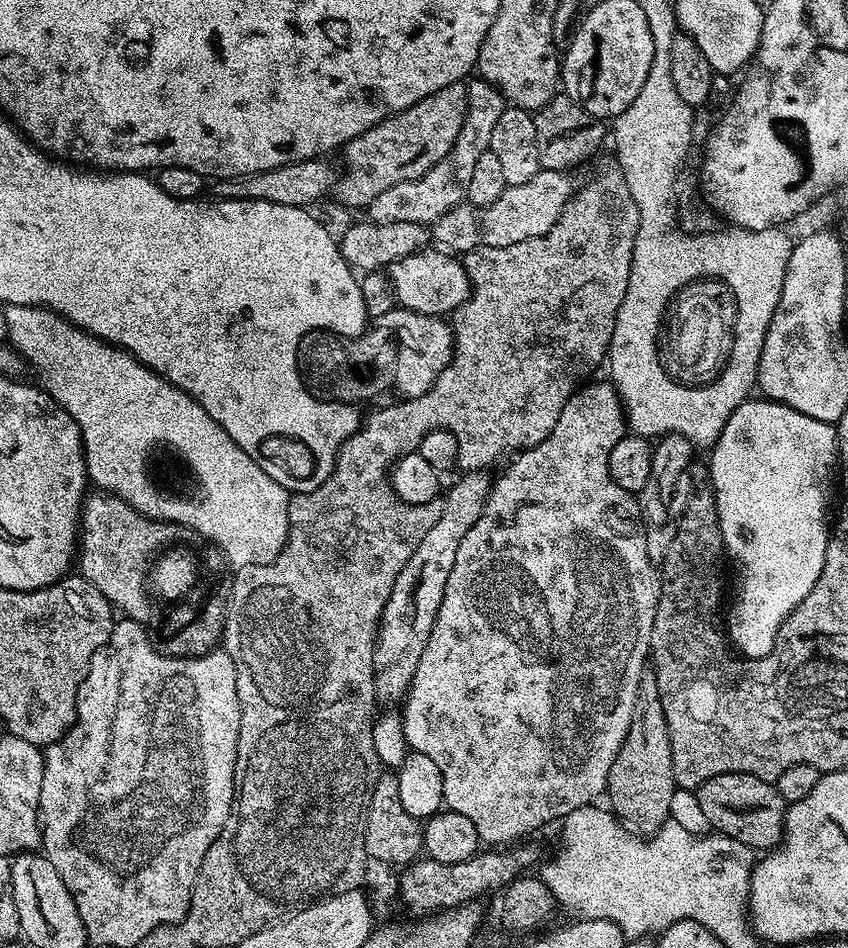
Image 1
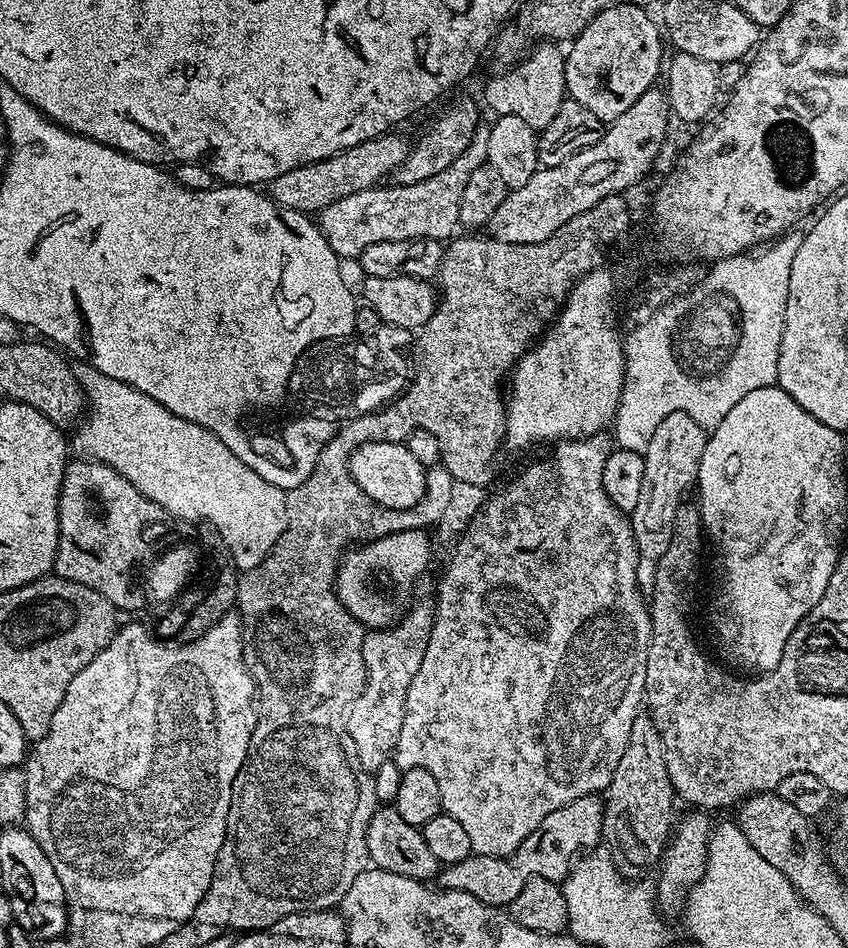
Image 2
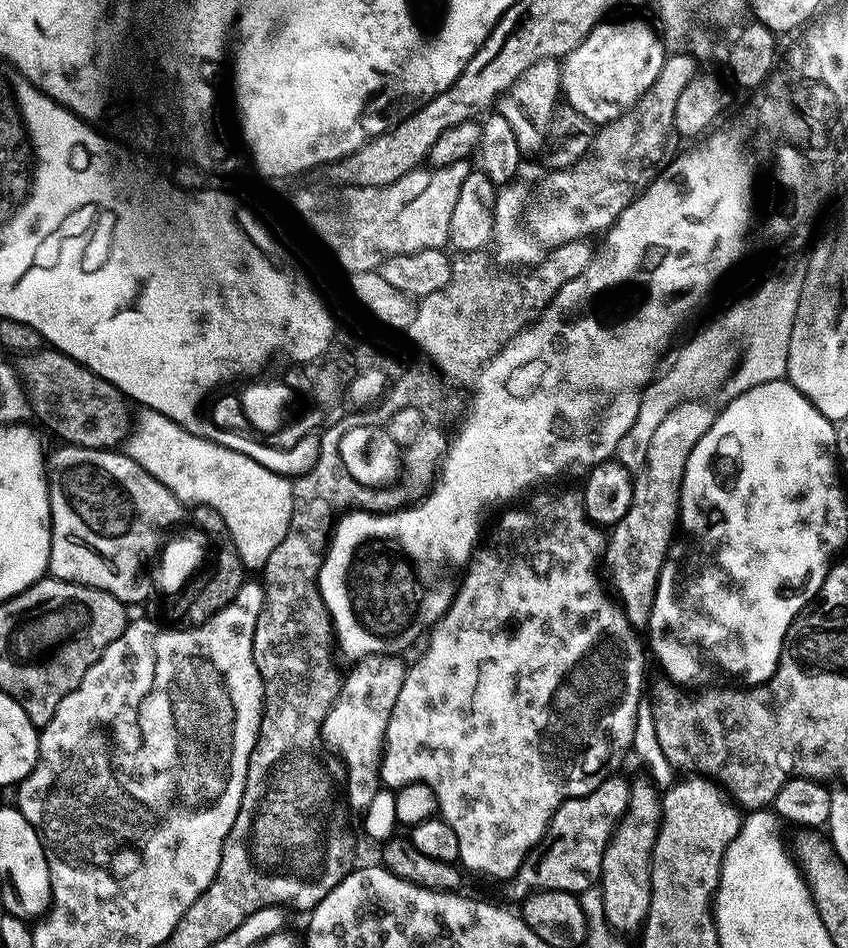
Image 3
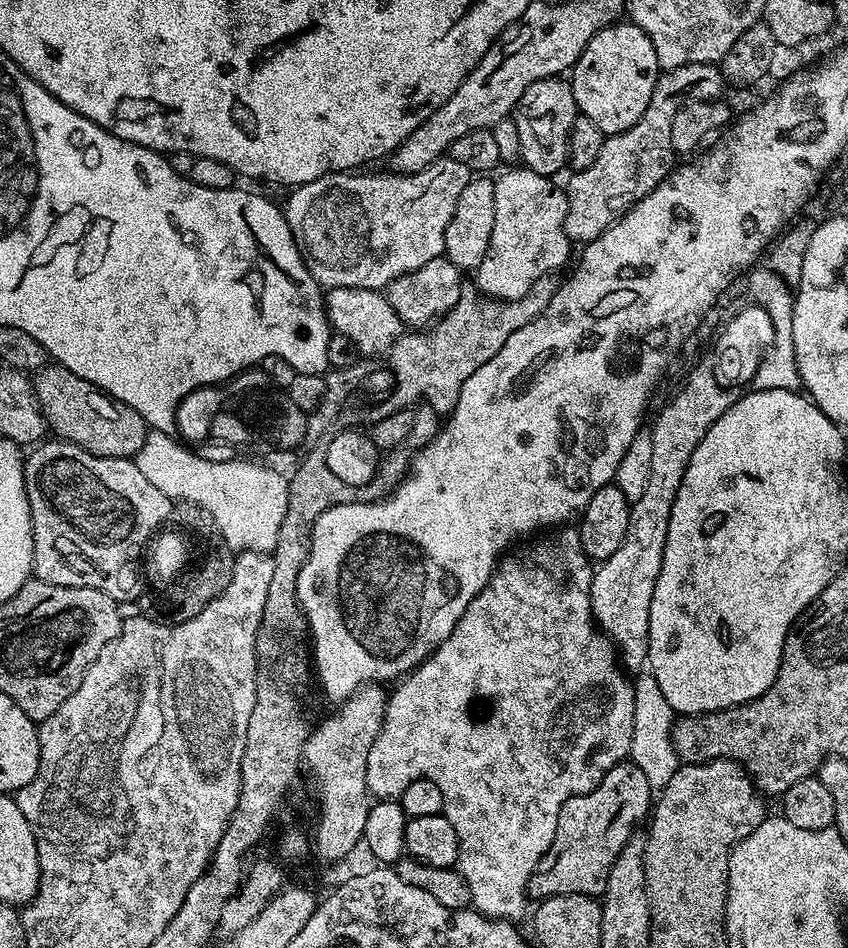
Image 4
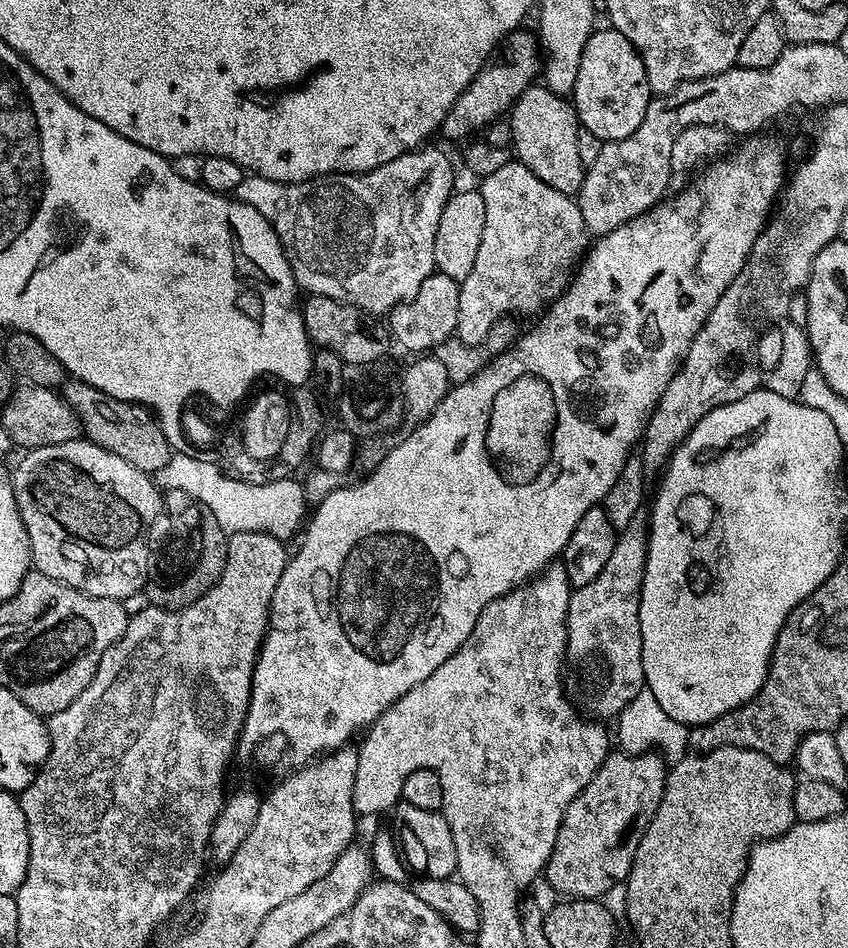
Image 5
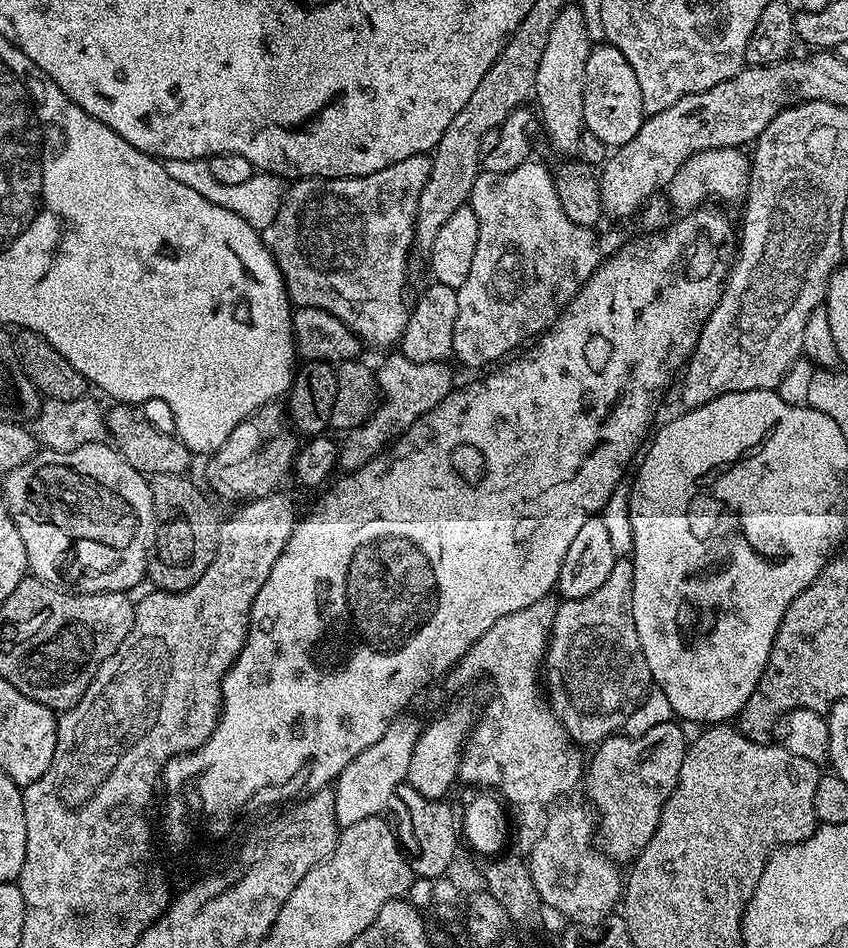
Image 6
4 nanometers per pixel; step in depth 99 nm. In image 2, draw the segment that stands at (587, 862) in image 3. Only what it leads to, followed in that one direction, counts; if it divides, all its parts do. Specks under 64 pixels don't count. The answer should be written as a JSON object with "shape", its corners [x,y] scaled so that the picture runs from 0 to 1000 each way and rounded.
{"shape":[[[699,838],[682,842],[677,846],[653,854],[653,859],[644,859],[644,863],[639,863],[634,876],[630,876],[630,880],[625,880],[625,884],[620,884],[616,888],[616,892],[611,892],[611,897],[606,897],[606,901],[600,903],[564,903],[558,901],[551,903],[545,909],[522,912],[517,925],[518,936],[524,939],[540,939],[550,943],[559,943],[559,947],[564,947],[564,951],[573,951],[584,958],[594,958],[604,954],[606,947],[611,947],[616,935],[620,935],[620,930],[626,924],[657,930],[665,929],[671,920],[675,919],[675,912],[684,906],[685,902],[702,896],[709,889],[708,877],[710,876],[711,862],[712,846],[706,839]]]}

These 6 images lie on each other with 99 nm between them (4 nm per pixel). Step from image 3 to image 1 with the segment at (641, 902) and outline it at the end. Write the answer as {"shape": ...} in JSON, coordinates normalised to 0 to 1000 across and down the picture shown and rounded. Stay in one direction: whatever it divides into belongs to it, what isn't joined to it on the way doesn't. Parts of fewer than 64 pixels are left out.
{"shape":[[[761,707],[752,719],[752,736],[748,736],[743,770],[738,770],[733,791],[729,791],[724,808],[719,808],[715,844],[718,844],[716,847],[722,860],[739,878],[763,884],[770,882],[794,860],[792,843],[797,839],[800,832],[790,800],[790,770],[781,749],[781,732],[776,732],[772,709]]]}

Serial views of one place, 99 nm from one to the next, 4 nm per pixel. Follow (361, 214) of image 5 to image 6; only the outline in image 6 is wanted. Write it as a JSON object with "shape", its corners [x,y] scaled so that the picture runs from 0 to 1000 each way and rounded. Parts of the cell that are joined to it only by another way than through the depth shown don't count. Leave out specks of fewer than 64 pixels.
{"shape":[[[504,164],[489,165],[465,171],[455,179],[407,190],[355,188],[336,201],[323,234],[310,241],[309,248],[349,325],[379,325],[394,331],[430,364],[471,364],[483,328],[482,322],[476,322],[476,303],[481,300],[481,269],[491,251],[493,209],[498,209],[498,196],[502,196],[508,178]]]}

